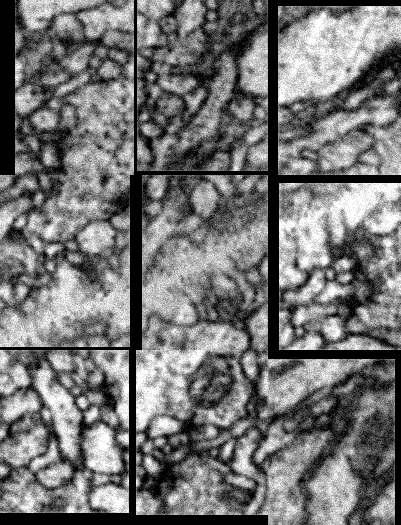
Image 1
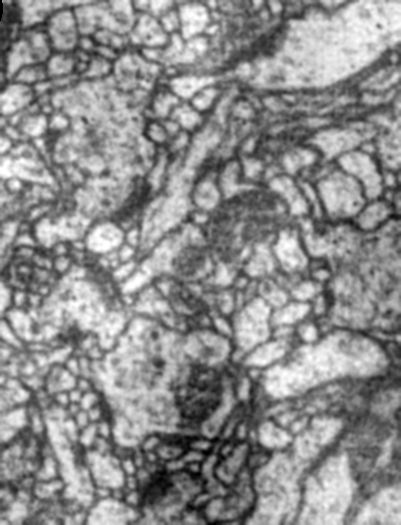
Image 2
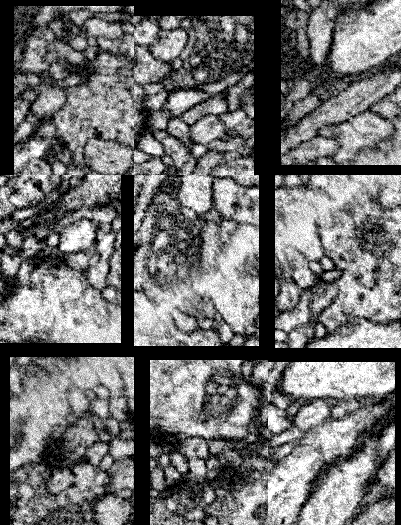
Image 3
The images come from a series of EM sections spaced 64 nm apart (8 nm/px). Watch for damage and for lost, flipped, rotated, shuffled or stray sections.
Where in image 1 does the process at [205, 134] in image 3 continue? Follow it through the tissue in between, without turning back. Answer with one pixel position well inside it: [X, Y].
[243, 111]

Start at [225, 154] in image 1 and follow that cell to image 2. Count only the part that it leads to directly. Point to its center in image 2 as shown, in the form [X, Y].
[232, 186]

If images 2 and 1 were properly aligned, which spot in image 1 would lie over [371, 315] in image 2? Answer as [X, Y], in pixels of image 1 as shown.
[390, 319]

